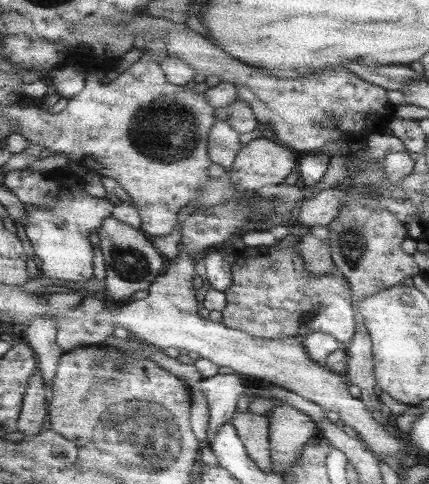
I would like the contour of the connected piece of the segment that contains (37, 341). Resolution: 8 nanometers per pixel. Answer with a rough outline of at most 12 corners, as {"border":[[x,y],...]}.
{"border":[[36,319],[24,329],[46,383],[54,387],[66,351],[56,323]]}

